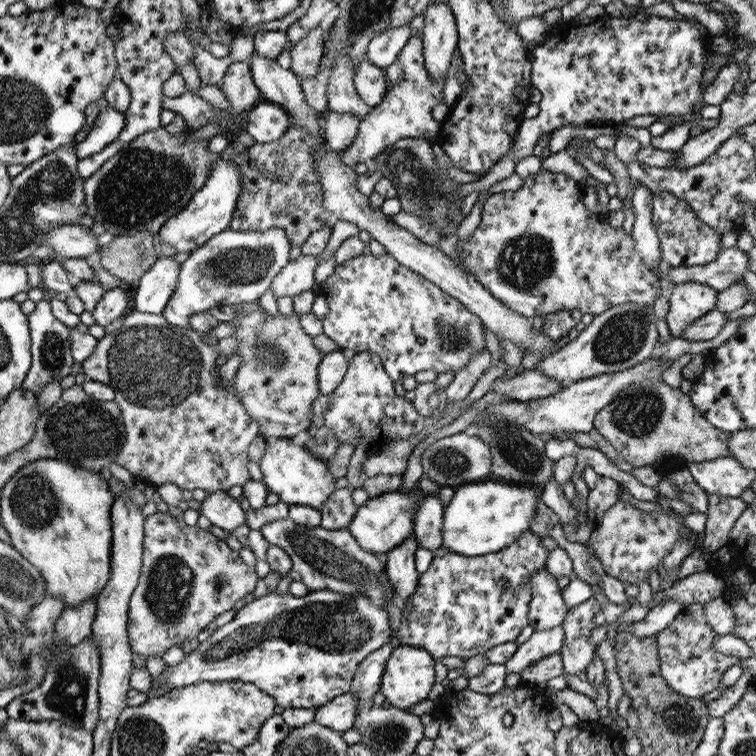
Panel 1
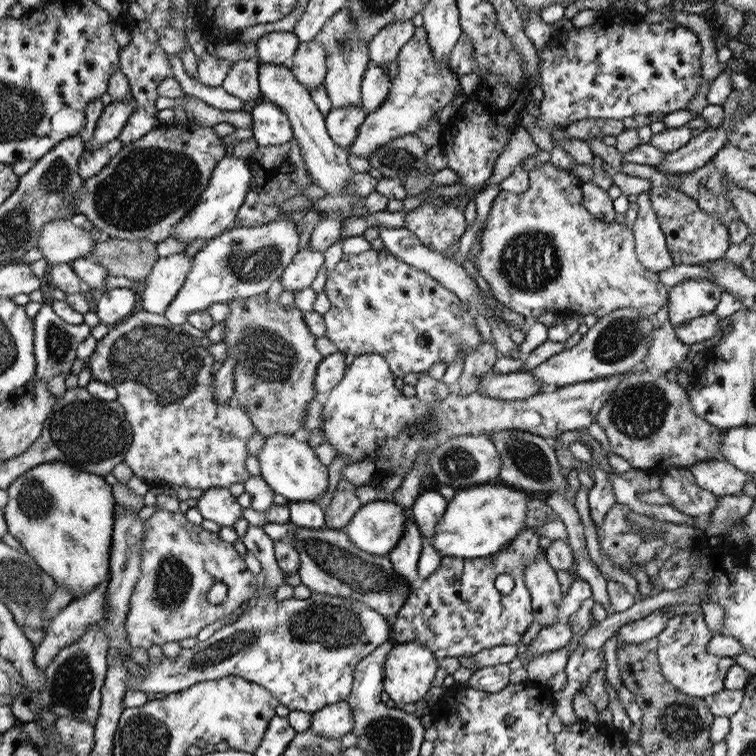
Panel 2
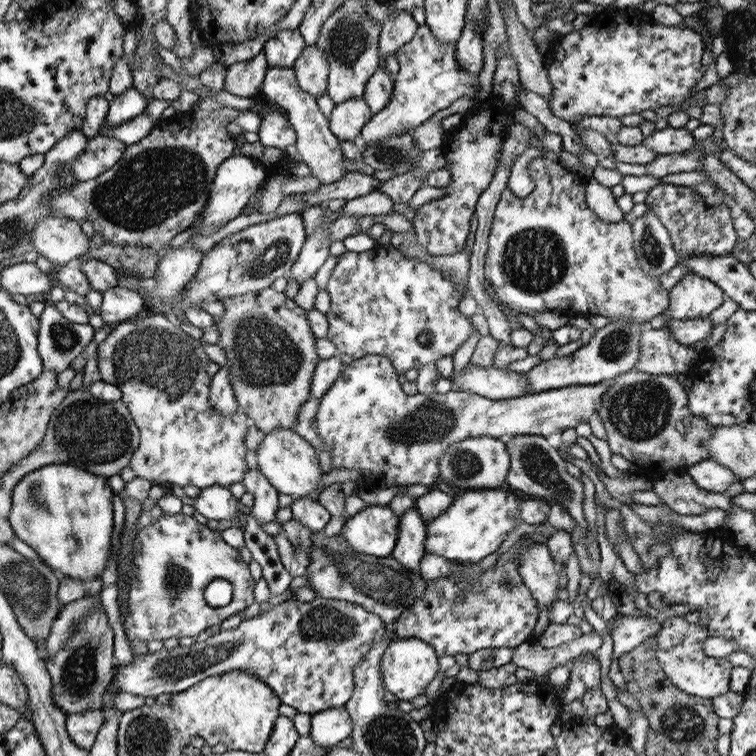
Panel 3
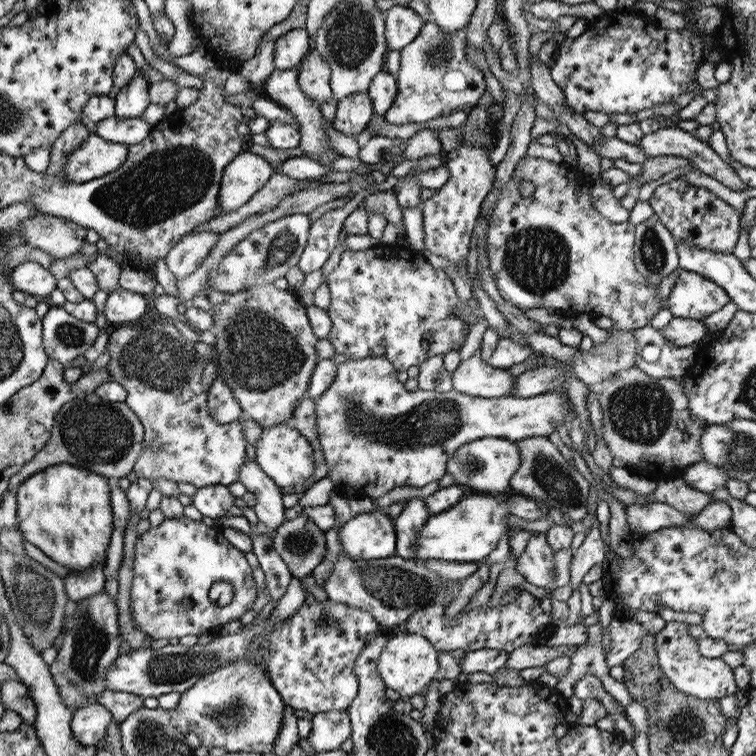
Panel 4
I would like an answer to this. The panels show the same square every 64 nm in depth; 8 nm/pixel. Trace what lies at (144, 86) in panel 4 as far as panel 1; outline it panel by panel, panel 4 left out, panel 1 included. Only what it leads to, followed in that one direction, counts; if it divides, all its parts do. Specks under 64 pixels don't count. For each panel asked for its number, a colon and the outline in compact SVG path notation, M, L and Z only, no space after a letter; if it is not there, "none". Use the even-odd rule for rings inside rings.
1: M107 106L99 116L95 118L95 126L89 130L83 142L75 144L75 156L77 160L83 160L91 154L101 152L105 146L115 142L125 126L125 114L117 112L115 108Z
2: M133 96L129 100L121 100L121 102L111 102L109 106L103 108L97 126L93 130L93 138L85 144L85 150L99 150L101 146L105 146L107 142L115 140L121 132L121 128L125 126L129 114L135 110L135 100Z
3: M133 86L127 88L123 94L115 96L109 102L109 110L105 114L105 128L117 128L123 122L139 116L147 108L147 100L137 92Z

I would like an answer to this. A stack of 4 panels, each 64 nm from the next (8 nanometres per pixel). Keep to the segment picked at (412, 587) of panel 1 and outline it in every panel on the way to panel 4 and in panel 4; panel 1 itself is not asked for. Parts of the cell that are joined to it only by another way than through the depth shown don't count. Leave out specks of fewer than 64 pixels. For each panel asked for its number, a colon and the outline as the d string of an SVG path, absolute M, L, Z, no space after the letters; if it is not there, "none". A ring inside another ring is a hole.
2: M407 516L407 518L409 520L407 520L403 538L397 542L397 546L387 556L393 566L393 572L397 576L401 576L409 584L409 588L413 590L419 584L417 558L423 548L423 538L421 538L421 532L417 530L417 524L413 522L413 518L411 516Z
3: M415 506L399 516L399 538L395 542L391 558L395 558L411 572L419 570L419 560L425 554L425 530L427 528Z
4: M411 498L407 500L407 504L403 506L401 514L393 520L393 526L395 526L395 534L397 534L397 544L395 544L395 556L403 558L403 560L415 560L419 562L419 558L415 556L415 546L417 546L417 536L423 528L423 524L427 522L429 518L429 510L425 508L425 502L421 498Z

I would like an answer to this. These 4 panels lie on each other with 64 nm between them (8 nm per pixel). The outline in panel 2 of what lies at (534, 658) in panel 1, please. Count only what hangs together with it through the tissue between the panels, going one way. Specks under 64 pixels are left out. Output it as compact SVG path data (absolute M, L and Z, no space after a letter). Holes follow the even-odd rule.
M555 622L537 632L533 642L527 644L527 656L539 656L547 652L557 652L559 648L567 646L571 642L571 630L565 622Z

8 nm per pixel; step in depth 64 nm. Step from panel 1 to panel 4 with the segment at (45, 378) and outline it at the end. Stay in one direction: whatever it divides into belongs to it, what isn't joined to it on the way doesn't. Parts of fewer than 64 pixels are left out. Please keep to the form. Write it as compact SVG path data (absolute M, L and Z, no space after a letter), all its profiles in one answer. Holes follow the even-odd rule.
M49 306L41 318L41 344L47 360L57 360L63 368L77 356L91 356L91 346L101 330L91 322L79 322L63 308Z

